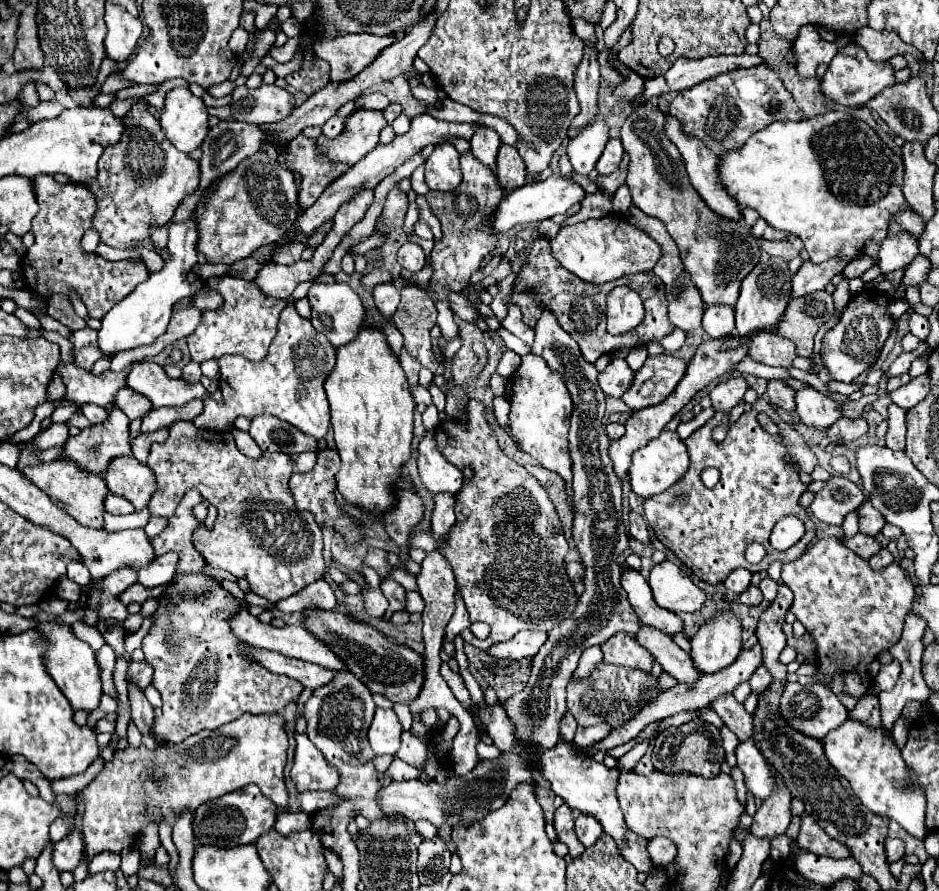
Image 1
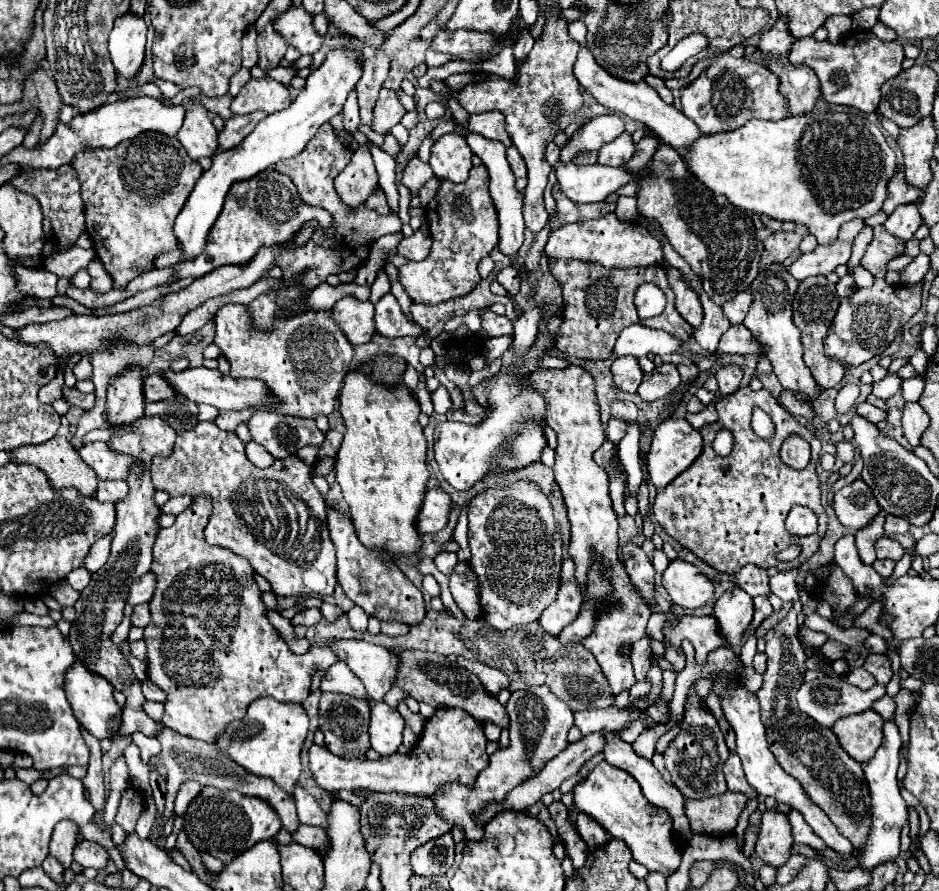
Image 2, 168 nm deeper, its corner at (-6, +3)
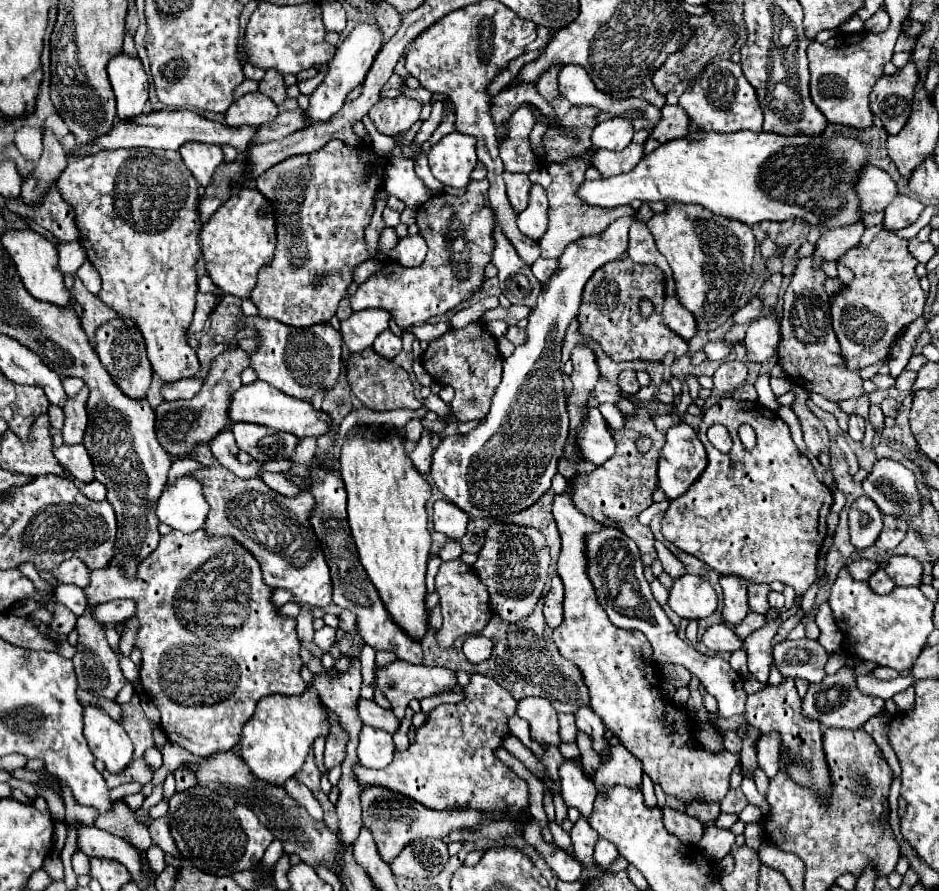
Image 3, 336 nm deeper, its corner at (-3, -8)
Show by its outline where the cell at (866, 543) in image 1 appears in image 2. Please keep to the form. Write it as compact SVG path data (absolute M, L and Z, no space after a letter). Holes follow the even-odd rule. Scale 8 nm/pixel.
M881 537L875 543L875 551L877 551L877 559L891 559L891 561L899 561L905 555L905 549L889 537Z

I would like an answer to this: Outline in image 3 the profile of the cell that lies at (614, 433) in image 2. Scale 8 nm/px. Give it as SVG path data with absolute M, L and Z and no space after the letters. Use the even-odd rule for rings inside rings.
M588 408L588 418L584 422L584 430L580 430L580 452L586 462L594 462L596 466L604 464L616 452L616 440L608 430L608 424L598 408Z

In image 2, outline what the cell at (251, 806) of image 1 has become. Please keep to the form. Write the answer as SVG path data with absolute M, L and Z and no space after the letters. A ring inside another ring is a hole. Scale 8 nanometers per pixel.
M203 787L183 815L183 829L189 841L199 851L229 863L255 843L273 839L281 829L281 821L263 799L247 797L239 791L219 791L213 787Z

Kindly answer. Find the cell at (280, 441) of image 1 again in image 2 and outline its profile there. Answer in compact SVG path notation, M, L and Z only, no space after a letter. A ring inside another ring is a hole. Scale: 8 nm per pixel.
M255 411L247 421L255 443L263 445L275 459L285 459L305 445L321 445L325 435L313 419Z

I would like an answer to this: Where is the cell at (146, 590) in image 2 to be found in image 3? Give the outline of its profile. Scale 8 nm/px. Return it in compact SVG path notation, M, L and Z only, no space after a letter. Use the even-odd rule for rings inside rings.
M110 600L104 604L98 604L94 610L94 616L98 622L104 624L120 624L136 614L136 602L134 600Z

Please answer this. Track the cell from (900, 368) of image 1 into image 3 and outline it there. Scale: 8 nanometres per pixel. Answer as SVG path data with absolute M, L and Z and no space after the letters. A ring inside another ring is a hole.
M774 308L772 312L768 312L766 316L760 316L758 320L754 320L748 326L746 338L744 338L744 348L746 348L748 360L762 364L762 362L774 358L778 354L780 340L782 340L780 316L778 316L778 310Z

